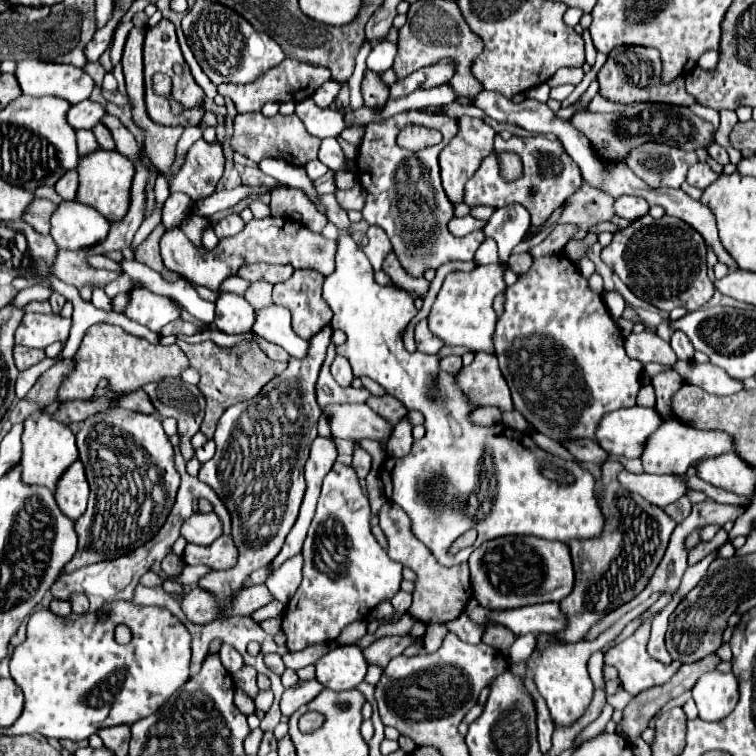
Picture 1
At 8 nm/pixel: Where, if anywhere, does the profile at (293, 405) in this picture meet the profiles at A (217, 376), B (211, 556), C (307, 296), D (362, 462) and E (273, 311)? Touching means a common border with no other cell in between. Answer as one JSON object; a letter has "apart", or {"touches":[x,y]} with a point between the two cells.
{"A":{"touches":[247,399]},"B":{"touches":[236,551]},"C":{"touches":[319,331]},"D":"apart","E":{"touches":[305,355]}}

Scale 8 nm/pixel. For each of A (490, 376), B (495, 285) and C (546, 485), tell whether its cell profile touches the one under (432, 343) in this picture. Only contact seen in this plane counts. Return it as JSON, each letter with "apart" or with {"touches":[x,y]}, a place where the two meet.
{"A":"apart","B":{"touches":[433,333]},"C":{"touches":[426,353]}}

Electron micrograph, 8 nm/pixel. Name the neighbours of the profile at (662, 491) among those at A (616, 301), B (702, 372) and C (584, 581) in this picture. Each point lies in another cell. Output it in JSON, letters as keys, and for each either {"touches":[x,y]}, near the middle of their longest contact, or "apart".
{"A":"apart","B":"apart","C":{"touches":[638,493]}}

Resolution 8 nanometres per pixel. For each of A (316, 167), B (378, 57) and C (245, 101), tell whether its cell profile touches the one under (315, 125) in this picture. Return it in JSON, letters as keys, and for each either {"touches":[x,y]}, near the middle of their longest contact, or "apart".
{"A":"apart","B":"apart","C":{"touches":[303,99]}}

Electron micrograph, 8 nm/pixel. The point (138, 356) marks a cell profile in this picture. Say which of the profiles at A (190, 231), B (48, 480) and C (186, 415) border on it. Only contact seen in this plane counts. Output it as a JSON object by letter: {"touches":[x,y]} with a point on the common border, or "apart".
{"A":"apart","B":{"touches":[59,421]},"C":{"touches":[159,380]}}

